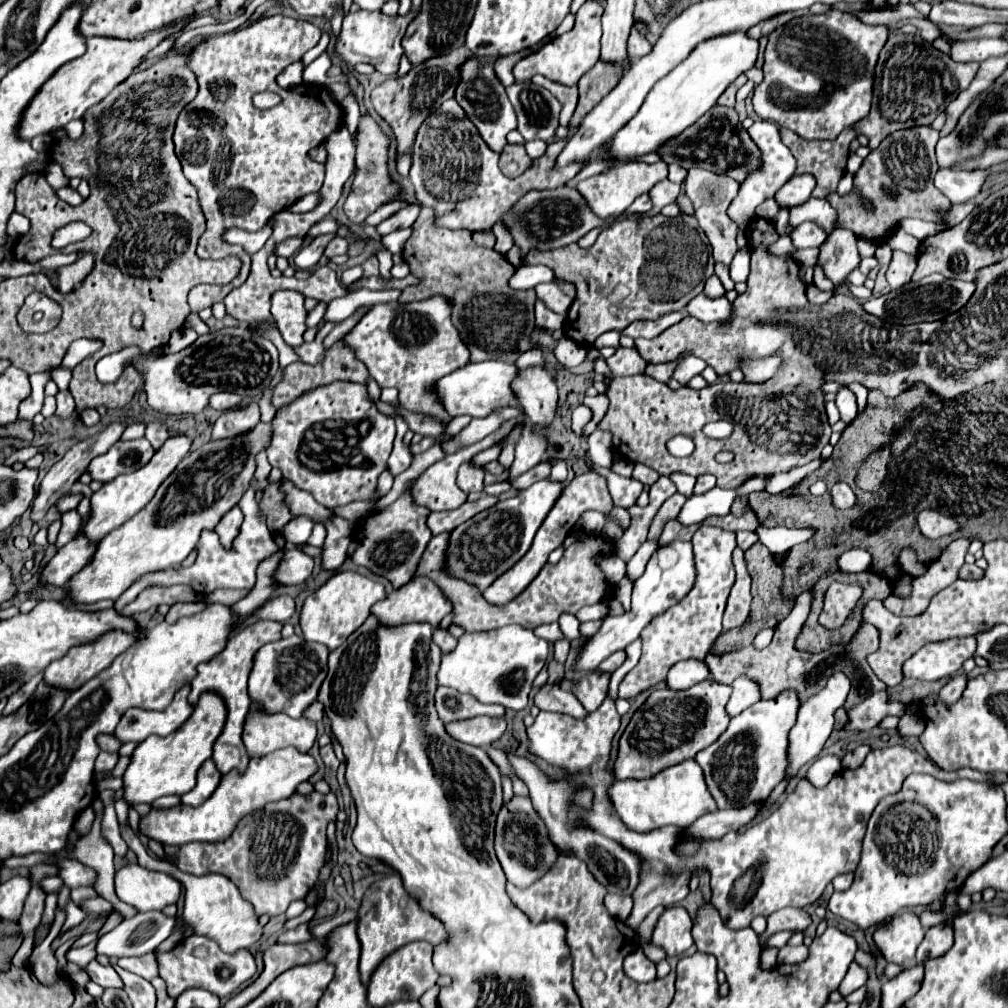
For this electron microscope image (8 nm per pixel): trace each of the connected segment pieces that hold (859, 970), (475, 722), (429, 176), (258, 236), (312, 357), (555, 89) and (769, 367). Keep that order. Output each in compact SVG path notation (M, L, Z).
M853 963L853 965L849 967L849 971L847 971L845 979L843 979L843 981L841 981L841 985L839 985L839 993L841 993L843 997L847 997L847 995L849 995L849 993L853 993L855 989L863 987L863 985L867 983L867 979L869 979L867 971L865 971L861 965Z
M473 717L469 721L451 721L451 725L445 723L447 733L467 745L485 747L499 739L505 731L505 719L495 717Z
M449 99L419 127L409 179L415 187L417 203L435 209L435 225L483 231L491 229L505 213L505 209L511 209L511 205L515 205L523 193L531 189L553 189L555 185L565 185L577 175L581 165L575 163L563 169L555 169L557 153L565 147L565 143L567 139L549 143L541 159L535 159L533 165L517 179L509 179L497 167L497 153L485 145L475 125L465 117L465 111L457 105L457 101Z
M265 225L263 229L255 231L255 233L249 233L249 231L243 231L243 229L229 229L225 233L225 241L229 243L237 243L241 245L249 255L255 255L263 245L265 241L269 239L271 235L271 225Z
M313 339L311 343L303 343L303 345L297 347L295 351L297 351L297 355L301 357L303 363L315 365L315 363L319 363L319 361L323 359L323 353L325 353L325 349L323 349L323 339L321 339L321 341Z
M535 75L533 83L543 85L545 89L549 89L557 97L557 101L563 105L563 111L561 111L563 117L559 117L559 123L567 127L567 123L569 123L569 119L571 119L571 115L573 115L573 111L577 107L577 87L565 87L565 85L553 83L553 81L545 79L543 75Z
M767 357L767 359L759 359L759 361L743 359L741 361L741 371L745 373L747 383L763 383L777 373L779 365L781 365L779 357Z

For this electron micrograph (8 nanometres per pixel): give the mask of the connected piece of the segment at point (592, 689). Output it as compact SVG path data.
M589 673L579 681L575 697L583 703L587 711L595 711L607 697L607 687L609 687L607 673Z

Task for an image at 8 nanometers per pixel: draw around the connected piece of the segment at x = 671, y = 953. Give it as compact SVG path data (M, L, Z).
M675 905L667 907L665 913L659 917L653 935L643 939L643 945L655 945L665 949L667 957L679 957L693 945L691 937L691 917L685 907Z

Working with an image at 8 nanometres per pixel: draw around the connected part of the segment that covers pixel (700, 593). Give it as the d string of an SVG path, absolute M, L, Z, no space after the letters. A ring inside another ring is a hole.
M703 525L693 535L693 551L695 551L695 567L697 567L697 581L691 593L655 617L647 629L643 629L643 653L639 659L639 665L623 677L619 685L619 697L631 699L639 691L649 689L651 685L665 681L669 667L673 667L677 661L697 659L703 661L709 649L713 647L715 639L721 635L721 617L725 611L725 601L729 597L729 589L735 581L735 567L731 561L731 553L737 547L735 533L729 533L725 529L715 529L709 525Z

